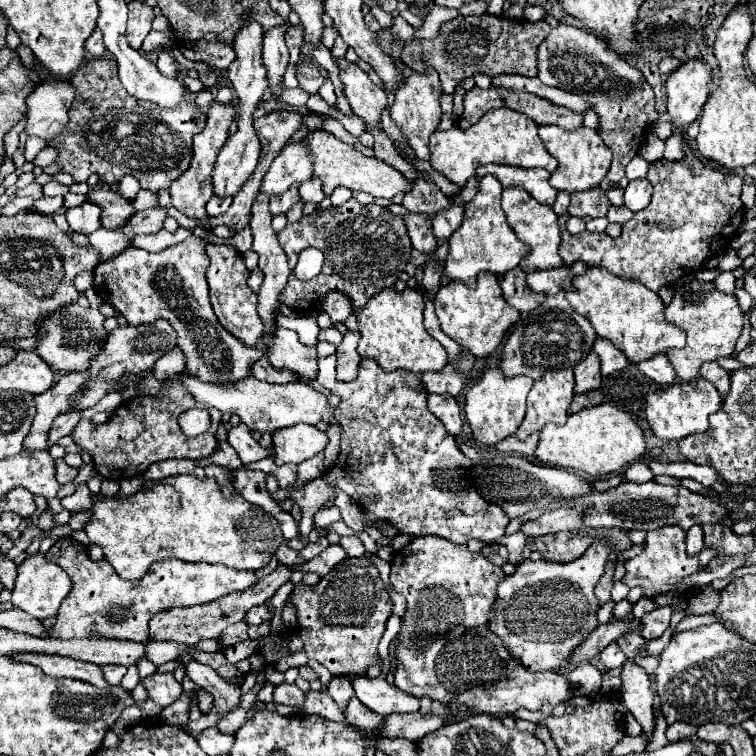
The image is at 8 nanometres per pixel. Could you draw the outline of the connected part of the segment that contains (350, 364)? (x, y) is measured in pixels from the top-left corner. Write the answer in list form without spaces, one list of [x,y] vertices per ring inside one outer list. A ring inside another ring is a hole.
[[[347,330],[343,336],[341,344],[337,346],[337,380],[349,382],[357,376],[357,366],[361,362],[361,356],[357,352],[357,342],[359,342],[359,332]]]

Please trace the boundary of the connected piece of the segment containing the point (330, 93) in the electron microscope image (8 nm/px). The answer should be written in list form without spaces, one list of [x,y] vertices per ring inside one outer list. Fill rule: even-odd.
[[[325,78],[325,84],[319,88],[319,94],[321,94],[321,98],[323,98],[331,108],[337,106],[337,96],[335,96],[335,90],[331,78]]]

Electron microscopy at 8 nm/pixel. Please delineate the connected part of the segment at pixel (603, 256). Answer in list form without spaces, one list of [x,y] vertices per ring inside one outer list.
[[[683,140],[683,152],[685,158],[683,160],[657,160],[649,164],[649,172],[647,172],[647,180],[653,184],[653,196],[651,196],[651,204],[639,212],[633,214],[633,218],[629,222],[623,224],[621,236],[611,238],[607,234],[591,234],[591,232],[581,232],[581,234],[569,234],[563,232],[563,240],[559,246],[559,254],[563,258],[565,264],[573,264],[573,262],[583,262],[587,266],[605,266],[607,270],[611,270],[613,274],[621,276],[621,278],[635,278],[639,282],[643,282],[647,288],[651,288],[653,292],[657,292],[663,286],[671,286],[677,280],[695,274],[697,270],[703,268],[703,264],[719,254],[739,232],[739,226],[743,224],[743,216],[745,216],[745,206],[741,202],[741,186],[743,180],[733,174],[733,172],[725,172],[725,170],[717,170],[713,166],[707,166],[701,162],[699,156],[695,156],[691,142]]]

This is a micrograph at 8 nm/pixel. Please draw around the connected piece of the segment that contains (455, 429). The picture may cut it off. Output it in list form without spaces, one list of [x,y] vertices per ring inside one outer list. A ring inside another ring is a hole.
[[[429,394],[429,410],[445,424],[445,428],[453,434],[459,436],[461,434],[461,408],[457,404],[457,400],[453,396],[445,396],[445,394]]]

